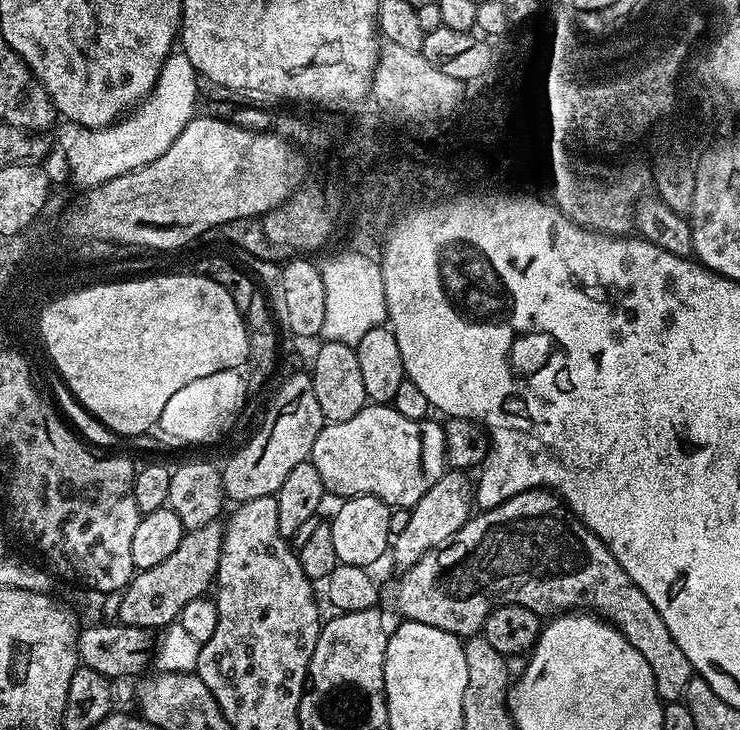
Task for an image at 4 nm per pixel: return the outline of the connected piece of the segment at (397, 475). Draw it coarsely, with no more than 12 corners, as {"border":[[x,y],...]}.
{"border":[[369,403],[325,423],[310,459],[329,492],[412,509],[417,420]]}

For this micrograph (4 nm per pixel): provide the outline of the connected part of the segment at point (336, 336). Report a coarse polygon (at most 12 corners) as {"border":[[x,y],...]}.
{"border":[[359,250],[319,265],[325,341],[357,345],[385,323],[382,270]]}

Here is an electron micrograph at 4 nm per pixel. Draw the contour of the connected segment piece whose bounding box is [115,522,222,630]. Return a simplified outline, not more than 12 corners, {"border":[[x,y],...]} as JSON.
{"border":[[222,528],[137,571],[115,619],[163,630],[213,587]]}

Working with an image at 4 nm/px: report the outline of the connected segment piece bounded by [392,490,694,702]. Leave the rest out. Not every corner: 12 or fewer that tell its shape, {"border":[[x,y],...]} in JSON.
{"border":[[551,491],[469,516],[407,565],[404,620],[467,638],[499,604],[587,610],[683,701],[654,602]]}

